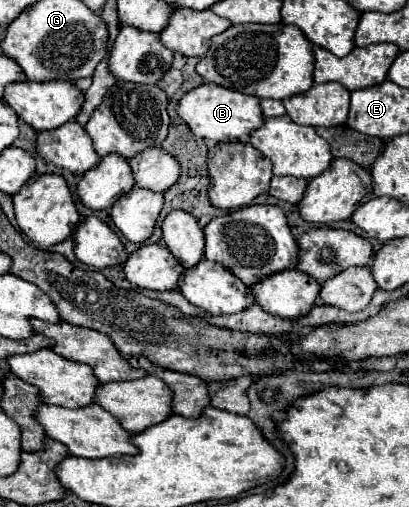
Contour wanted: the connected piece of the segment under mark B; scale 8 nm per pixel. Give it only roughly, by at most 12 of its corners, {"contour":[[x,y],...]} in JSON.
{"contour":[[203,83],[177,105],[211,143],[249,143],[259,99]]}

